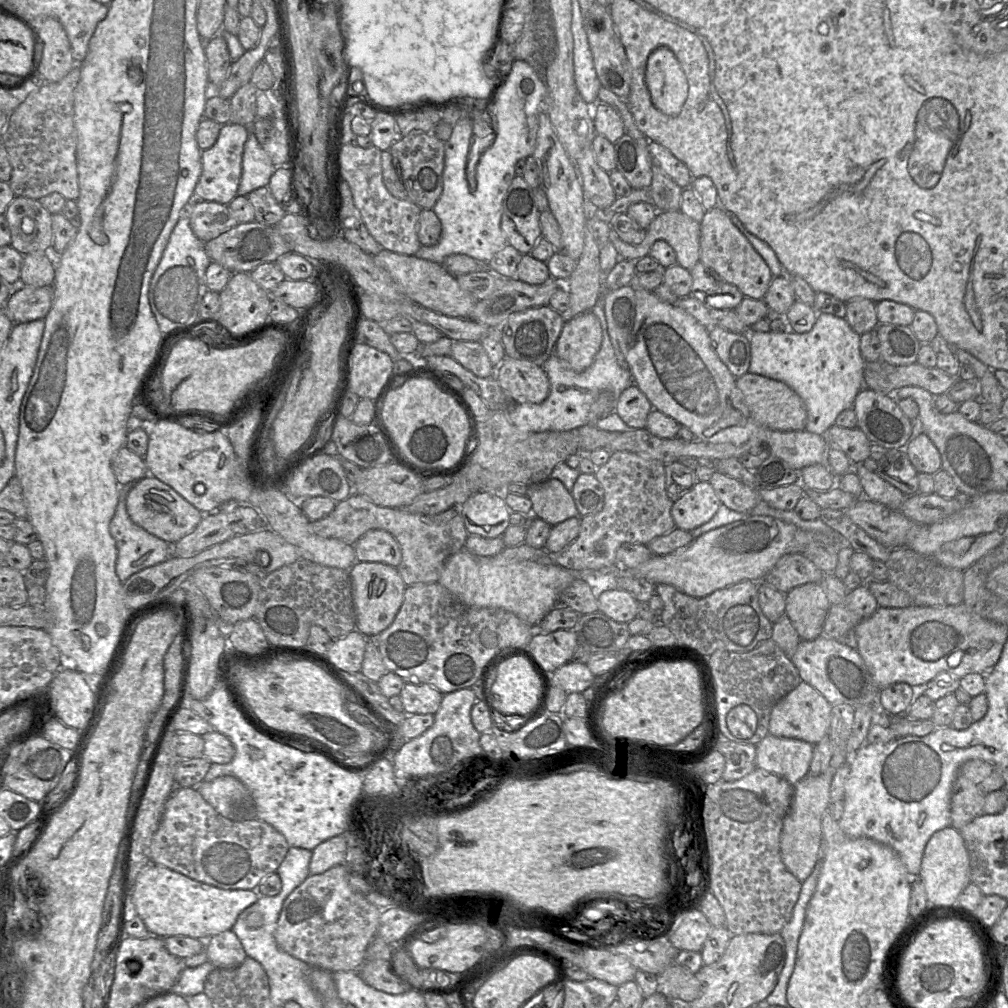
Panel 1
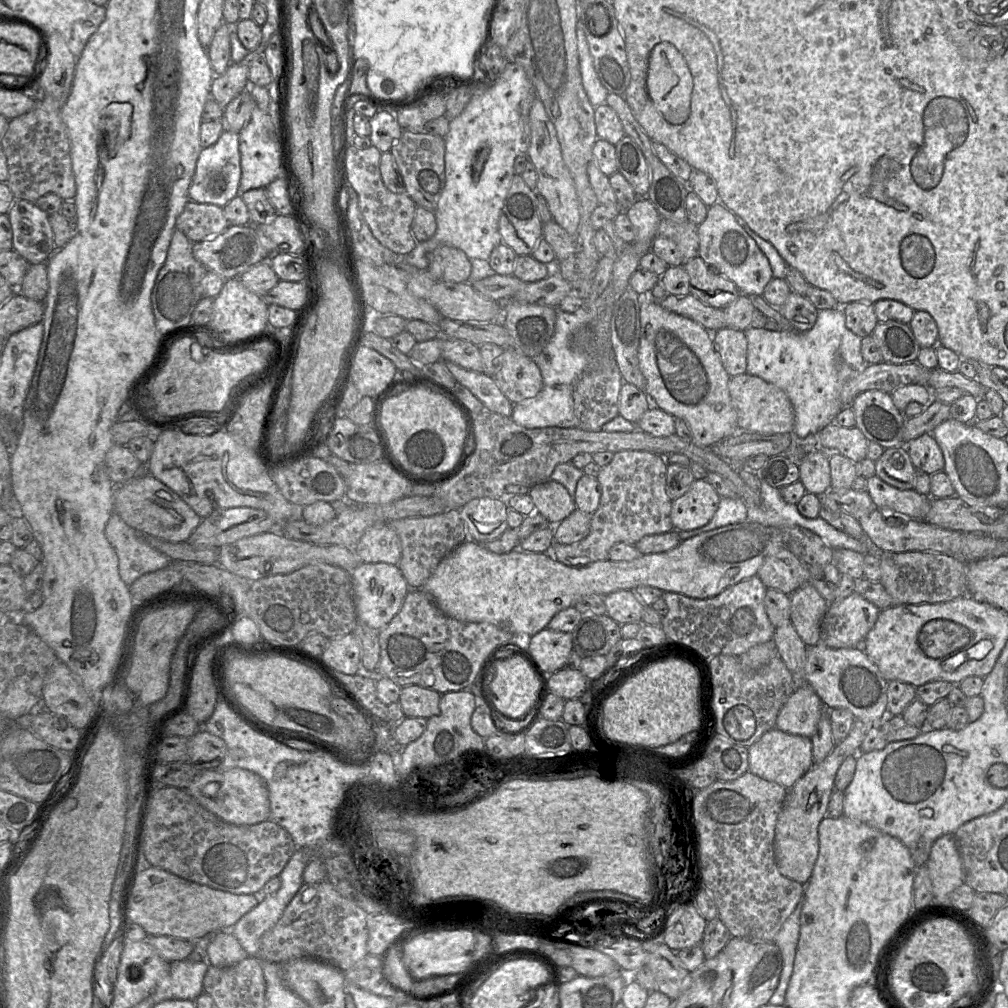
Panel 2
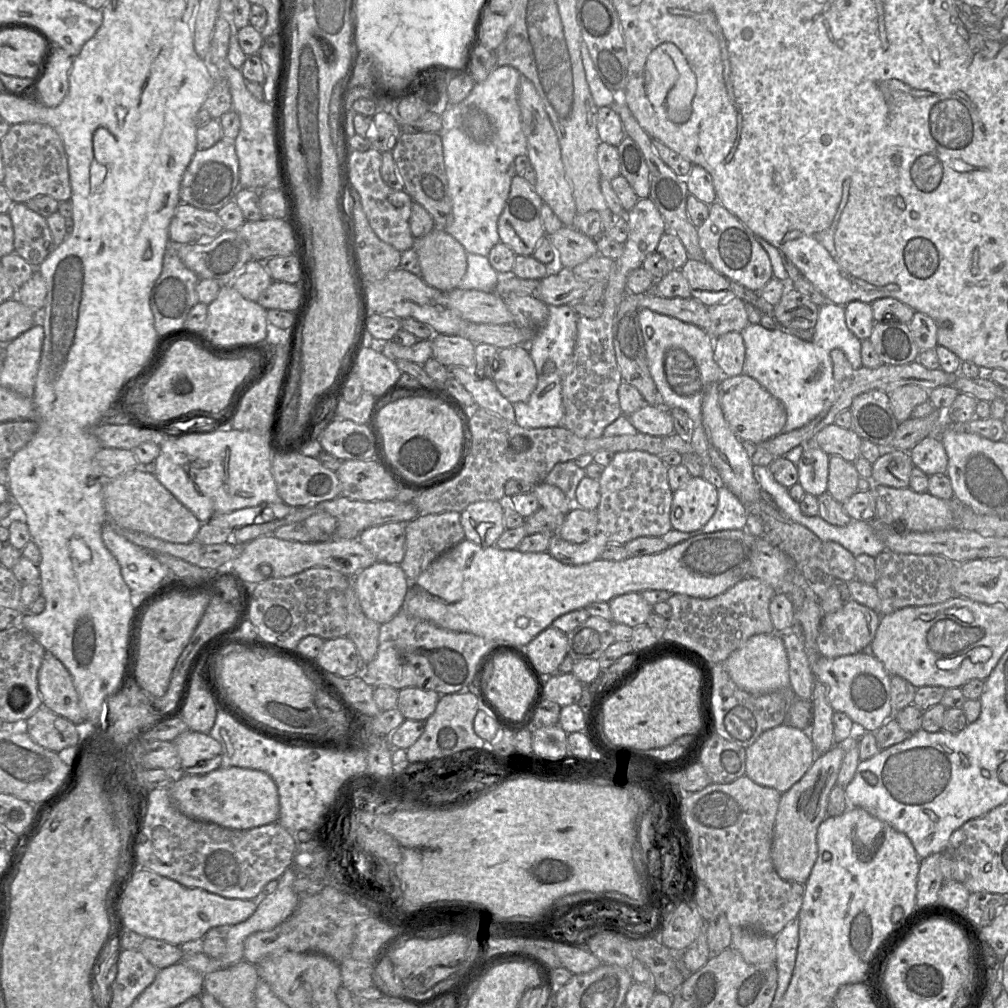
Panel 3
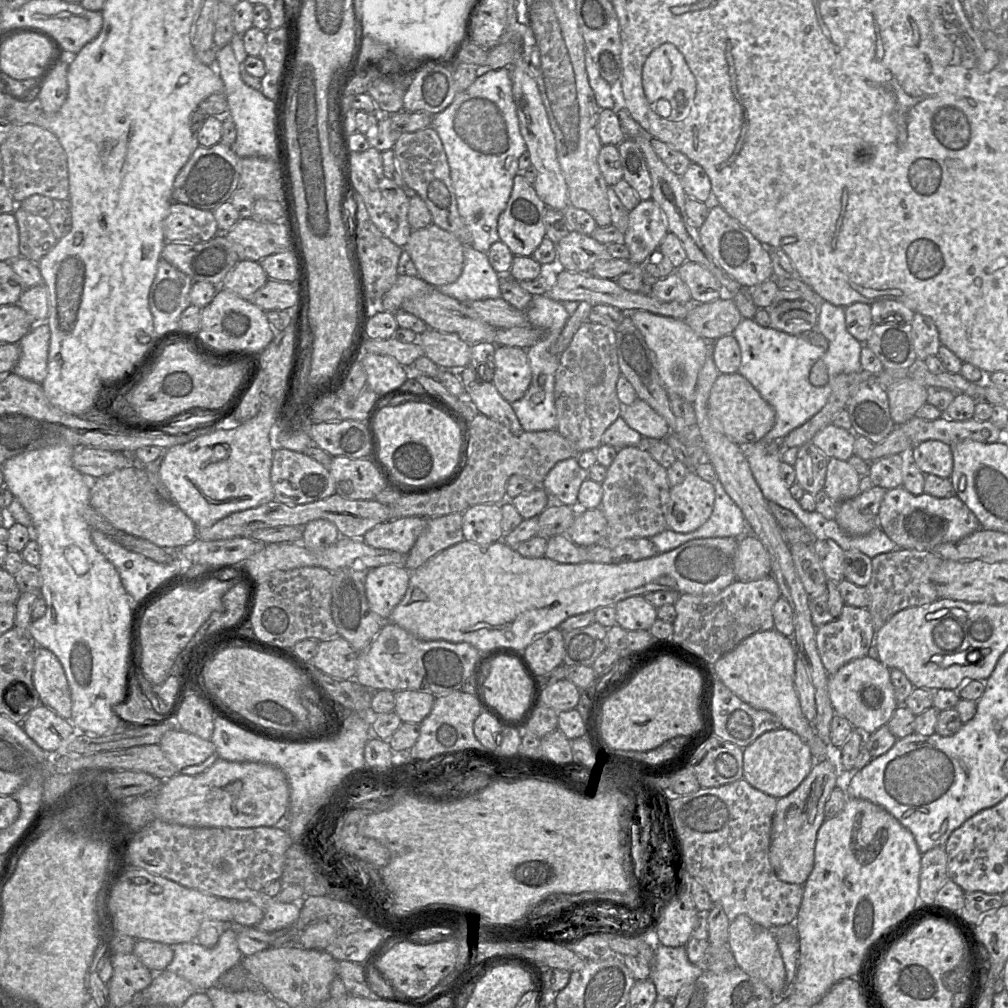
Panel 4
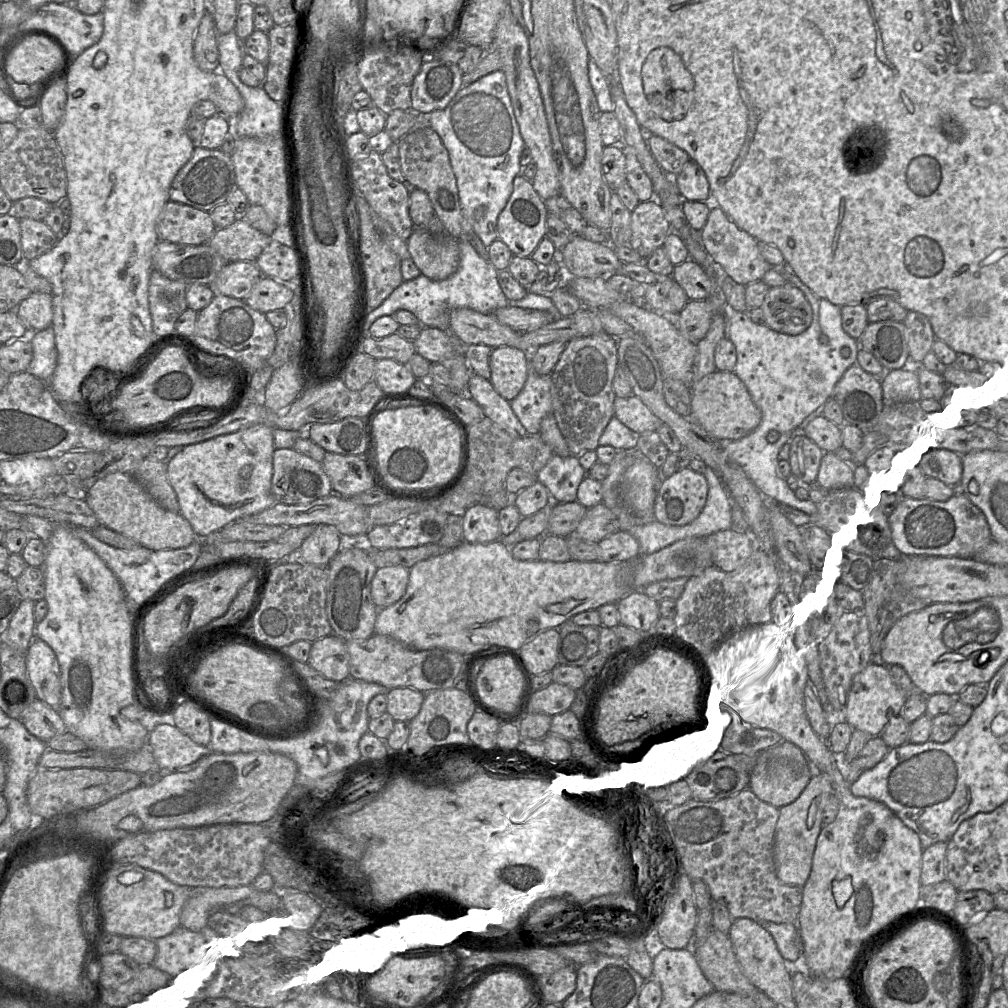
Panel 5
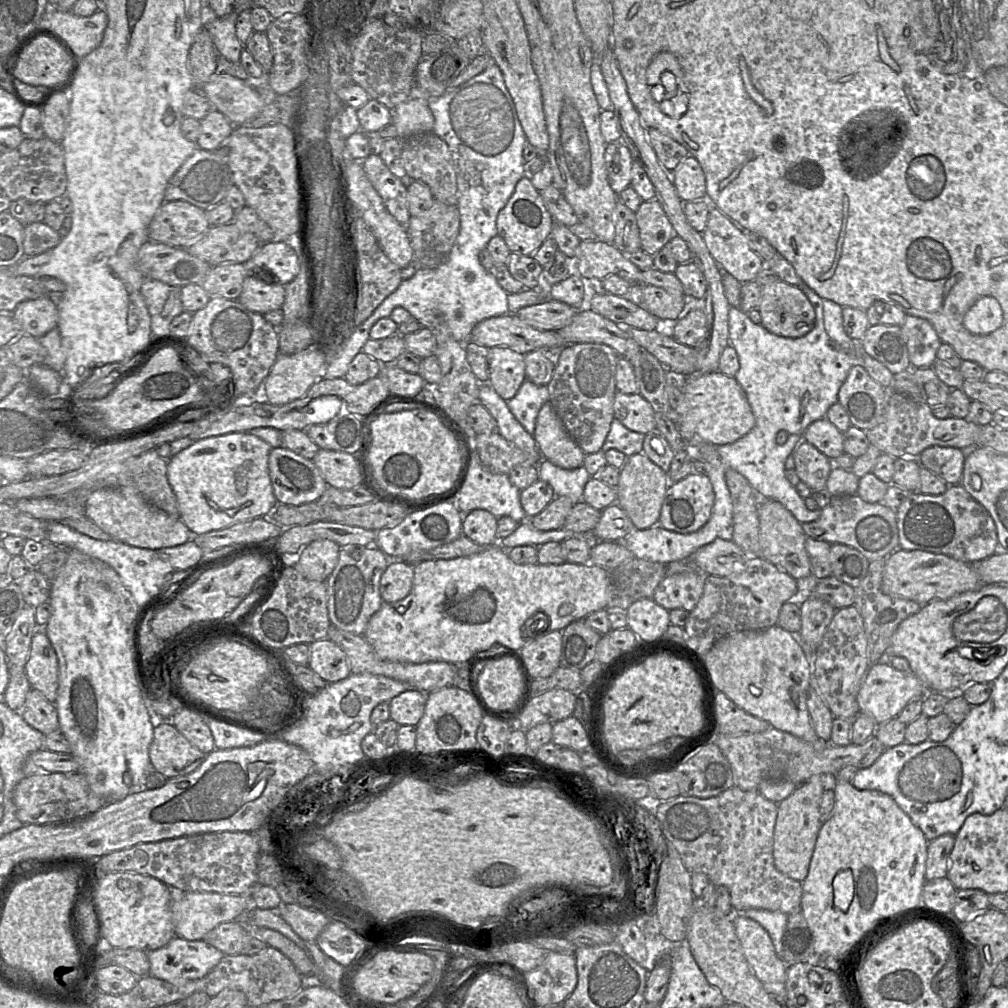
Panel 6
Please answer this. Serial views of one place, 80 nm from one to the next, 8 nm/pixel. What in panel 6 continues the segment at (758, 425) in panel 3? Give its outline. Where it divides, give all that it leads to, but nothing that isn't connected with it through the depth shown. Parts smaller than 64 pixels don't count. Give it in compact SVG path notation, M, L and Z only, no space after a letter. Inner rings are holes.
M719 370L688 376L684 400L675 410L679 414L676 426L686 443L686 448L688 444L733 443L750 432L756 423L741 385L734 376L728 376Z

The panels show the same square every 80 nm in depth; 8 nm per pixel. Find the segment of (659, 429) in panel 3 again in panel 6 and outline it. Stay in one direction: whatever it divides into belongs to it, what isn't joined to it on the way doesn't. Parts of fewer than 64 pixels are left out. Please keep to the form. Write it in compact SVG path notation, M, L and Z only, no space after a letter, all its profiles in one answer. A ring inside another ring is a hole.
M616 391L613 410L614 417L632 431L647 434L656 428L655 411L640 393Z

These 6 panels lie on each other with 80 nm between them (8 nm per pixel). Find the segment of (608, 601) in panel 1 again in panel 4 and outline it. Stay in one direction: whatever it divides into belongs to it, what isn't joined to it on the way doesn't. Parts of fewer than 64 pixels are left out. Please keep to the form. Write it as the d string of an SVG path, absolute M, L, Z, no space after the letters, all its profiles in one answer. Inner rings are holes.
M636 595L619 601L615 605L616 622L626 631L649 631L657 617L657 608Z

